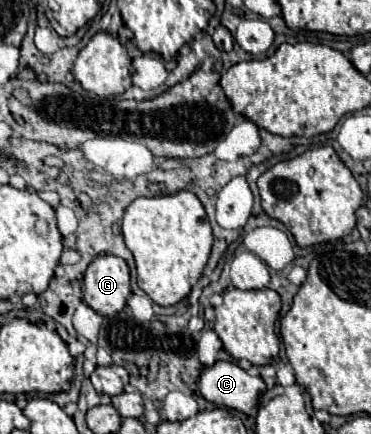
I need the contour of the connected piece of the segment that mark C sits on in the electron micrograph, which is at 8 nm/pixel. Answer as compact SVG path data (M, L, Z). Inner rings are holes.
M217 361L213 367L203 369L197 385L207 401L249 417L257 415L259 399L265 393L261 377L251 377L237 363L229 361Z

